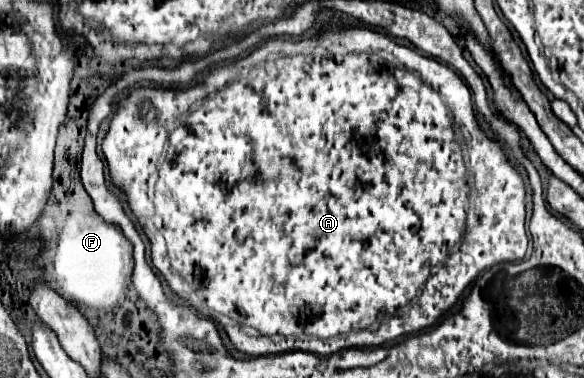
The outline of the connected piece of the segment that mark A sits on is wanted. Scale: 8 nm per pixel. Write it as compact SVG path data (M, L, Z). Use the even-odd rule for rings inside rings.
M338 20L326 22L326 28L312 38L266 40L250 56L238 62L214 66L209 74L193 85L134 88L118 104L118 110L112 116L110 128L102 140L102 152L108 162L110 180L126 194L132 214L138 218L142 230L150 238L152 262L164 274L170 290L184 298L204 318L218 322L226 330L234 348L248 356L270 356L290 350L330 356L354 346L382 346L404 334L420 332L434 326L458 302L458 298L480 272L492 268L498 262L522 260L528 246L524 228L526 188L522 176L508 162L498 140L490 138L482 130L472 108L470 90L460 76L446 64L396 44L382 32L356 26L352 28ZM464 140L468 148L468 170L462 156L461 144ZM156 174L158 180L152 182L152 192L149 192L148 178ZM470 182L478 190L478 196L474 198L480 224L466 230ZM432 276L436 278L436 284L428 284Z

